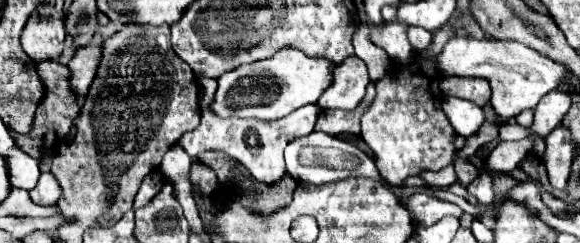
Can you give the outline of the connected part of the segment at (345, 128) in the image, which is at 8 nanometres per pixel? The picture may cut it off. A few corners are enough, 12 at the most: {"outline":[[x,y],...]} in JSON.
{"outline":[[370,82],[354,110],[322,110],[316,130],[326,134],[360,134],[360,116],[375,98]]}

